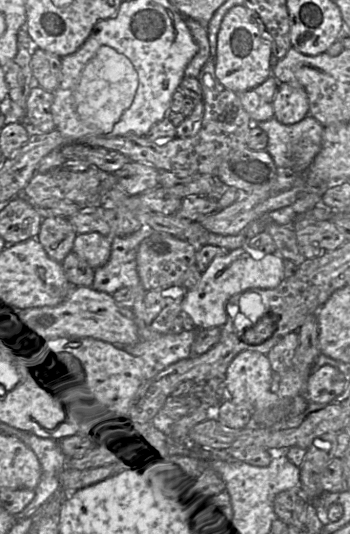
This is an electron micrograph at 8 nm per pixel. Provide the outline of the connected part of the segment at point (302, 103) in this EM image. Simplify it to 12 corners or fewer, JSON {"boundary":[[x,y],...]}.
{"boundary":[[279,83],[274,118],[284,125],[309,115],[309,100],[298,84]]}

